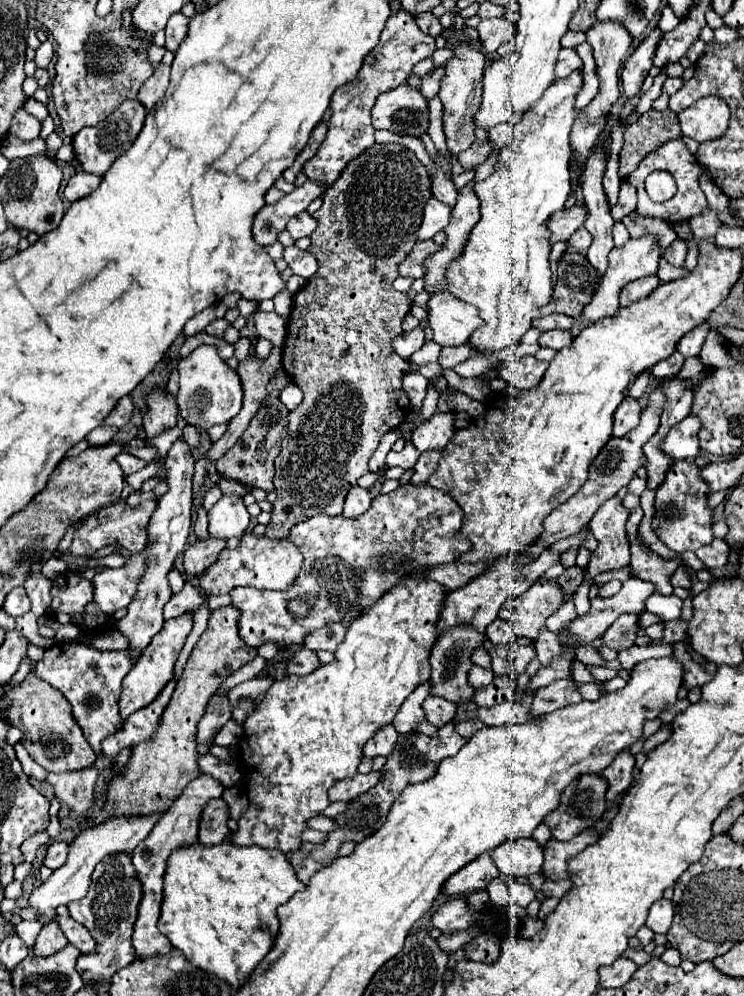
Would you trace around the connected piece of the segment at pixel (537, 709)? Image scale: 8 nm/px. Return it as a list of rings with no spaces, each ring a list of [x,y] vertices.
[[[556,681],[550,687],[542,687],[542,691],[536,691],[530,715],[540,717],[544,713],[556,711],[560,707],[566,707],[578,701],[580,701],[580,693],[572,687],[570,681]]]

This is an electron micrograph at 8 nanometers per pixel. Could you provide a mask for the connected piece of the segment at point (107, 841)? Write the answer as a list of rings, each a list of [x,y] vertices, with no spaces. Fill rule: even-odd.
[[[160,813],[158,815],[150,815],[150,817],[114,817],[108,819],[106,823],[94,825],[90,829],[80,831],[74,841],[70,843],[70,851],[68,851],[68,861],[66,865],[62,865],[60,869],[56,869],[48,881],[40,883],[38,887],[34,887],[30,899],[28,899],[28,907],[34,909],[36,921],[46,925],[48,921],[52,921],[52,917],[56,915],[56,907],[60,905],[68,905],[70,901],[82,899],[90,887],[90,875],[94,871],[94,867],[108,855],[116,855],[116,853],[132,853],[134,847],[148,837],[148,833],[152,831],[152,827],[156,825]]]

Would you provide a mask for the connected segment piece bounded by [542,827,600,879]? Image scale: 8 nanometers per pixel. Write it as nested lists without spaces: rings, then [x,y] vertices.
[[[594,827],[582,831],[570,841],[558,841],[552,837],[544,847],[544,865],[542,865],[544,877],[546,879],[570,879],[566,871],[568,859],[578,855],[584,847],[588,847],[590,843],[596,843],[598,839],[600,839],[600,833]]]

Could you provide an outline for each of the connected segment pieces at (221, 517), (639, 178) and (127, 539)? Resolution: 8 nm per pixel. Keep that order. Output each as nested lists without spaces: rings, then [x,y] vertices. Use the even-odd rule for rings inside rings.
[[[224,495],[210,511],[208,511],[208,531],[216,539],[242,537],[248,529],[250,515],[246,505],[236,495]]]
[[[670,139],[670,143],[664,143],[662,147],[658,147],[658,151],[652,151],[652,155],[646,155],[646,159],[642,159],[642,163],[638,165],[638,171],[634,171],[634,175],[630,175],[630,179],[626,179],[632,187],[636,187],[638,191],[638,207],[636,211],[640,215],[646,215],[646,217],[658,217],[666,223],[684,223],[696,215],[700,215],[704,209],[708,209],[708,201],[706,201],[706,195],[704,191],[700,189],[700,175],[702,175],[702,167],[698,165],[698,161],[694,159],[694,155],[686,149],[686,145],[680,141],[680,139]],[[658,169],[664,169],[668,171],[676,185],[678,185],[678,191],[672,199],[668,199],[666,203],[652,203],[650,197],[646,195],[644,191],[644,181],[646,177],[652,173],[652,171],[658,171]]]
[[[124,501],[112,503],[108,507],[98,509],[94,515],[88,515],[88,519],[84,519],[82,527],[76,531],[74,541],[68,549],[68,553],[72,555],[96,555],[96,551],[100,551],[106,545],[116,545],[122,547],[124,551],[128,551],[130,555],[136,555],[138,551],[142,551],[146,547],[146,525],[150,515],[156,509],[156,501],[144,501],[138,507],[128,507]]]

